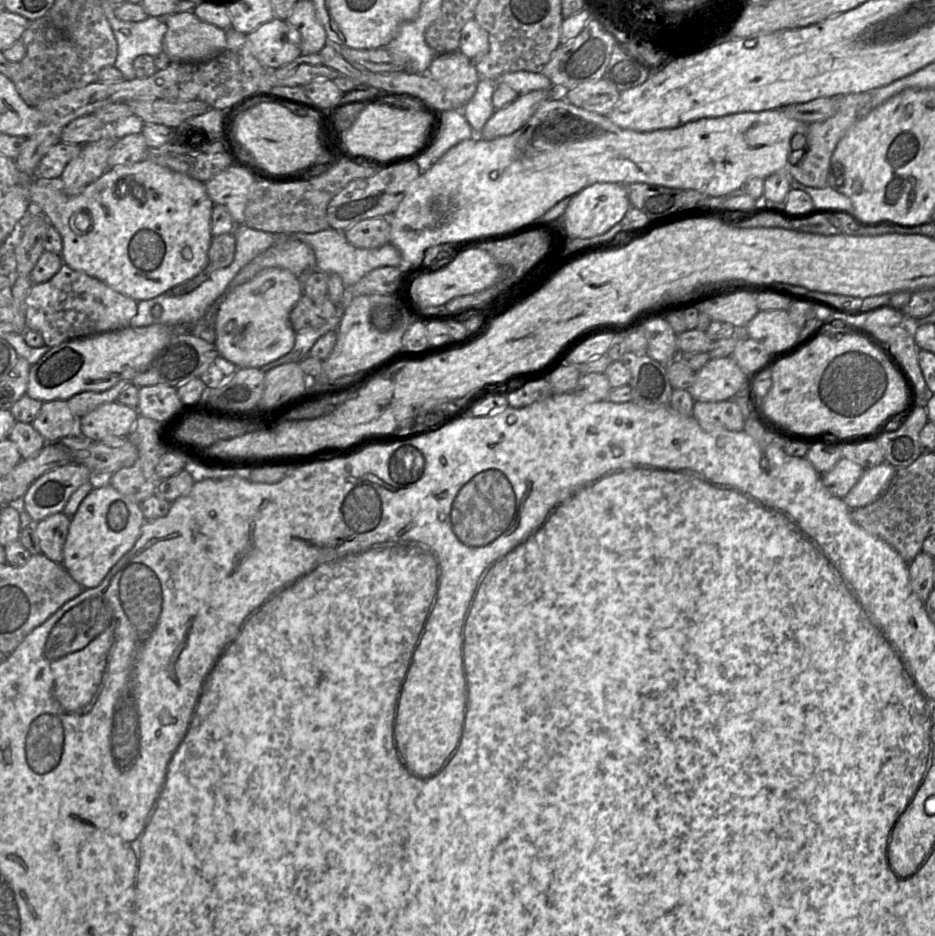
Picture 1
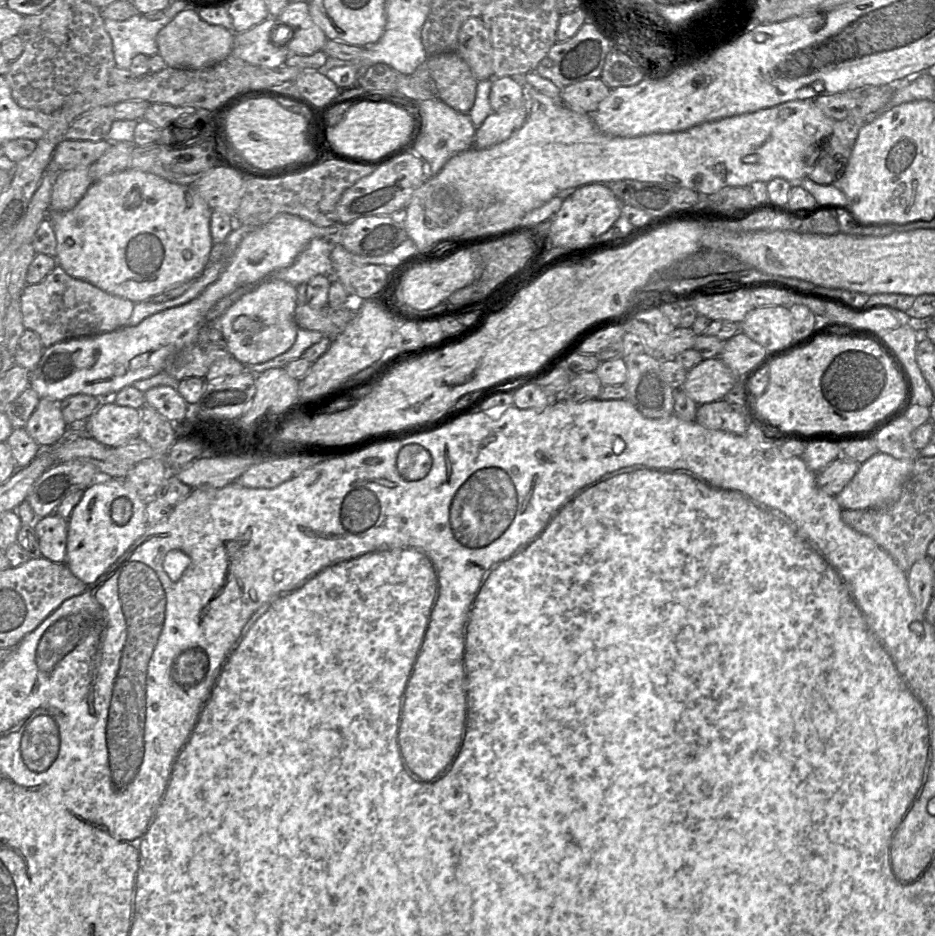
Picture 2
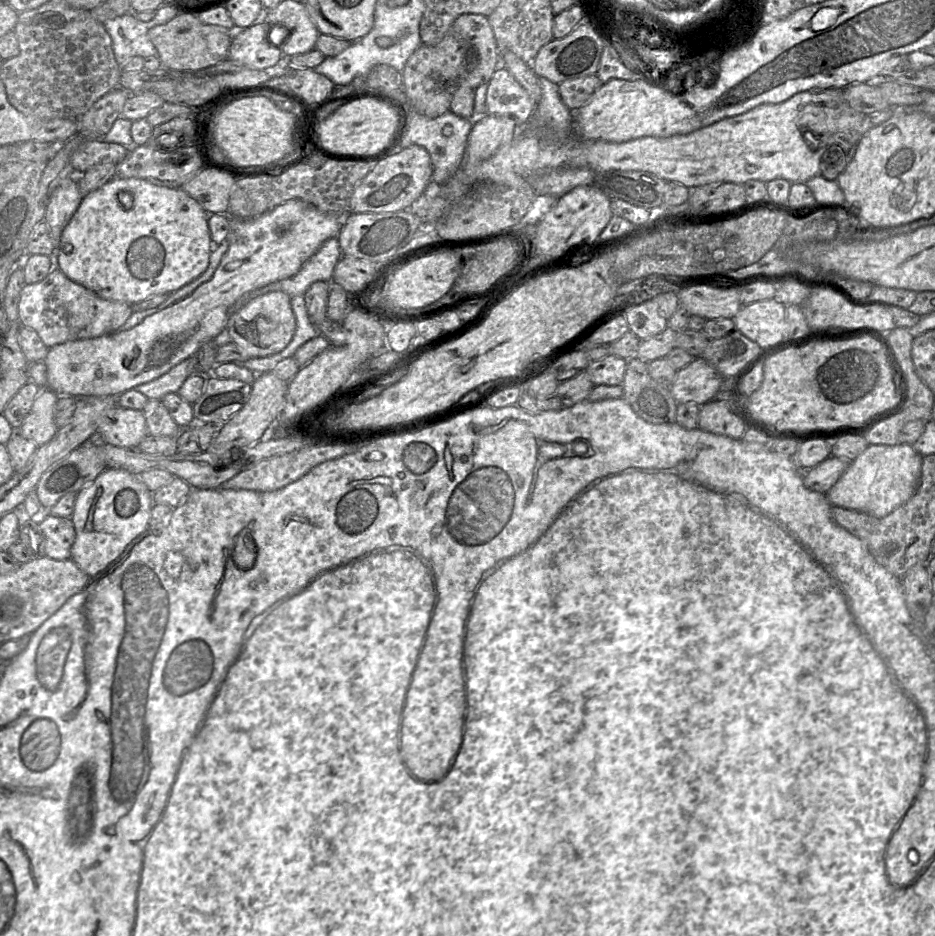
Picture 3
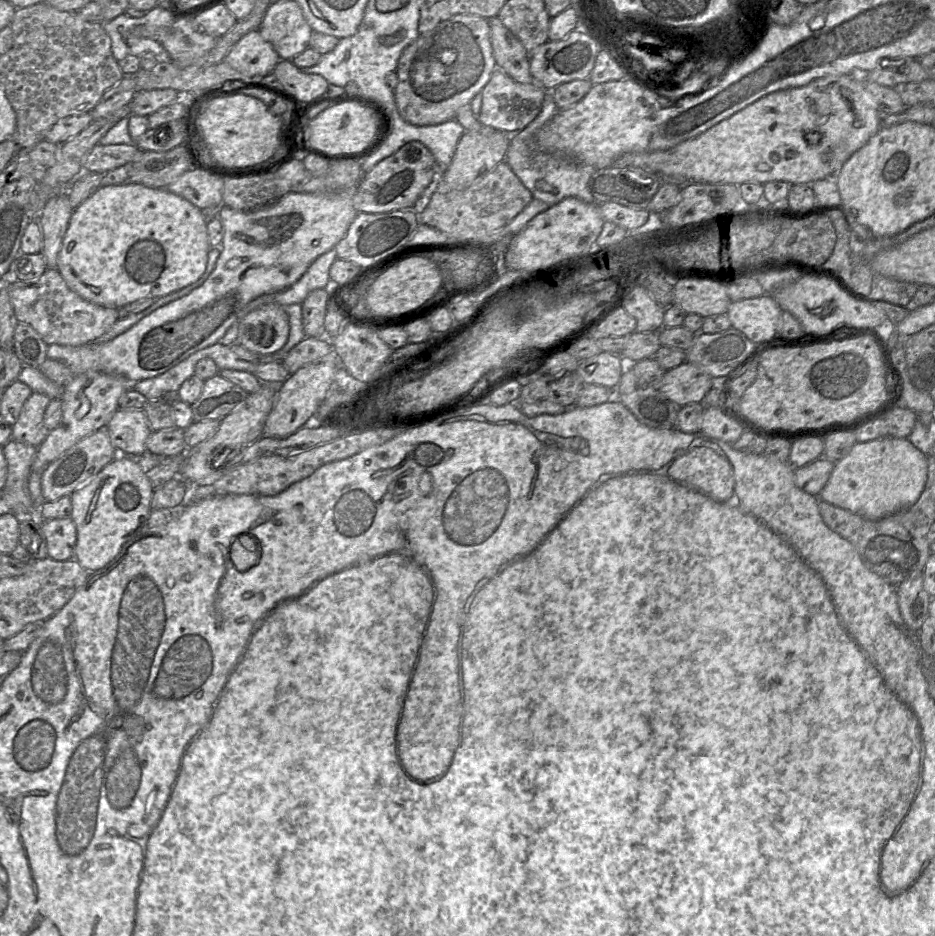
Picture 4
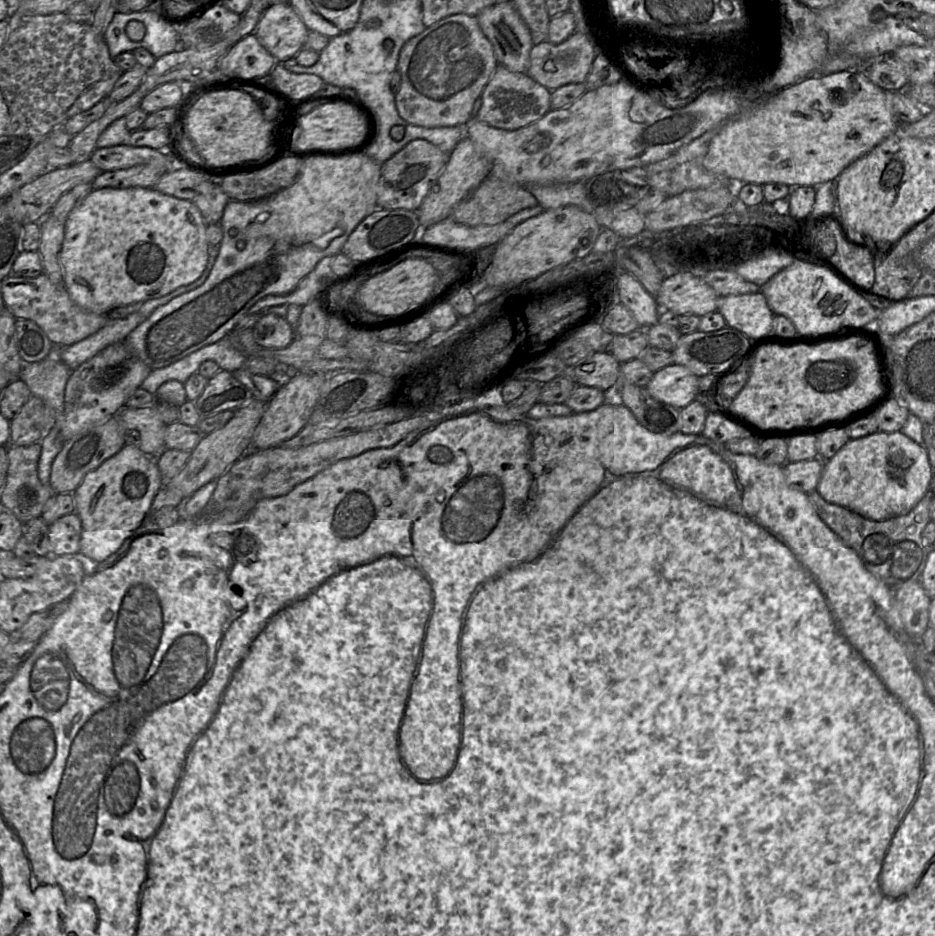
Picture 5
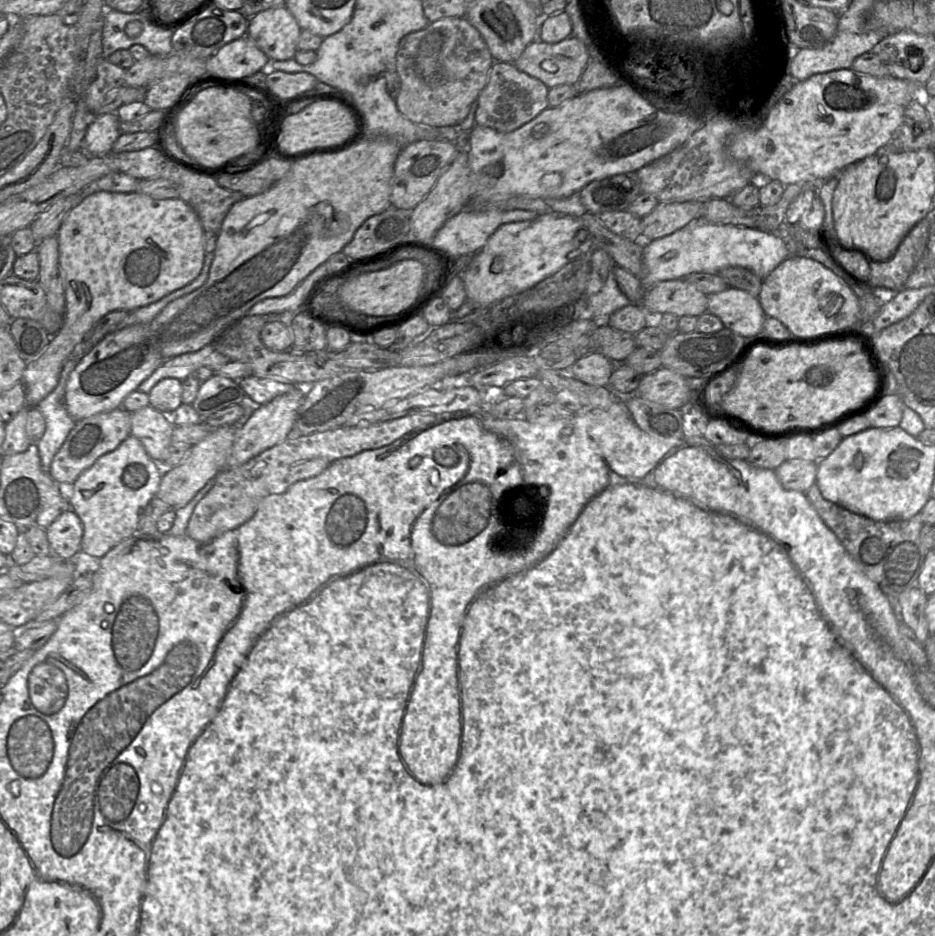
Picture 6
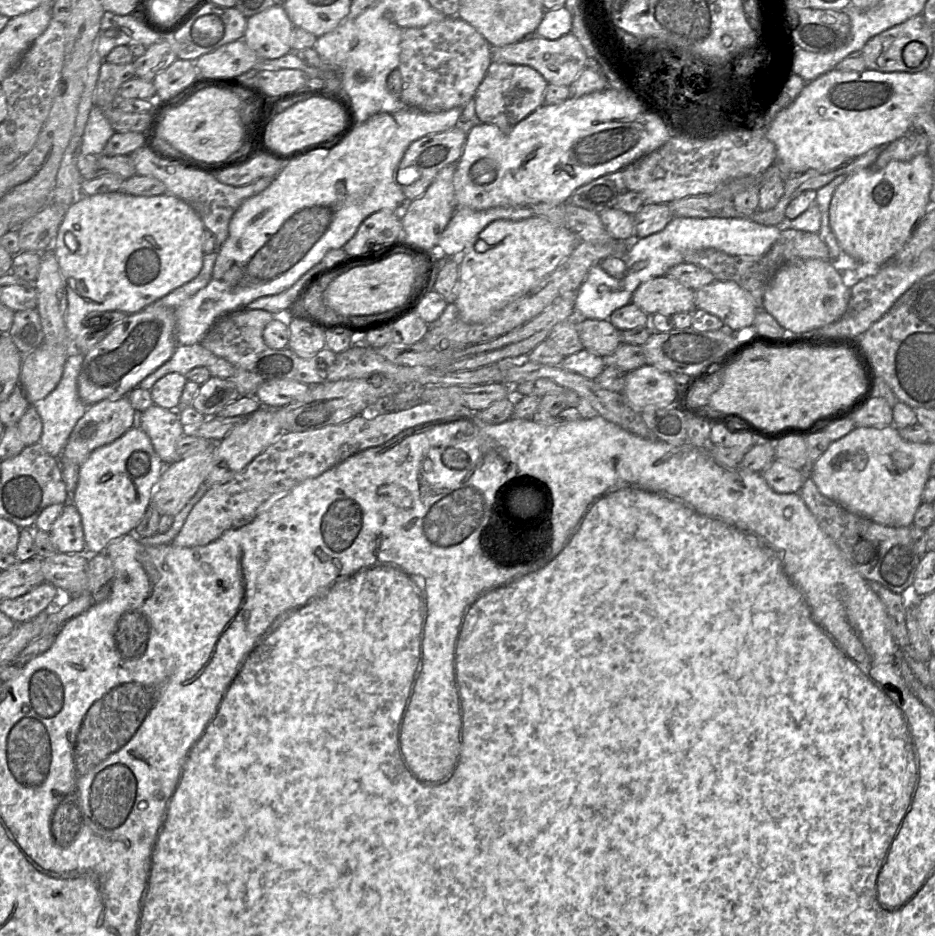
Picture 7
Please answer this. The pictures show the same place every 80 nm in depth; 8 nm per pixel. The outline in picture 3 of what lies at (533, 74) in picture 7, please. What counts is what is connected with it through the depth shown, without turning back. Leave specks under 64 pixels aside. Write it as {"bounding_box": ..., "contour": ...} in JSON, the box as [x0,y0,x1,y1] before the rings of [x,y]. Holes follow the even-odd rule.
{"bounding_box":[486,66,535,128],"contour":[[[499,66],[487,84],[486,107],[488,114],[513,117],[519,128],[532,117],[535,101],[504,66]]]}

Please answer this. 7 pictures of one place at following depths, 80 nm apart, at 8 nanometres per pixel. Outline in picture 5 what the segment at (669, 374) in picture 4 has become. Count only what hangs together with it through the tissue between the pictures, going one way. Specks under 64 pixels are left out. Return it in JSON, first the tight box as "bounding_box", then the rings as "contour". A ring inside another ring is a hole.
{"bounding_box":[646,364,699,409],"contour":[[[671,364],[653,374],[646,389],[655,399],[683,409],[699,394],[699,377],[687,367]]]}

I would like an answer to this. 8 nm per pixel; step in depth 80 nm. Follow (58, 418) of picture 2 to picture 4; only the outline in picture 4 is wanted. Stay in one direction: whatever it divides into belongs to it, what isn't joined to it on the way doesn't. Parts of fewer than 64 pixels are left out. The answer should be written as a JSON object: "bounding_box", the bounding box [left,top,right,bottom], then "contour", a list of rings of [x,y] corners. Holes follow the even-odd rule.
{"bounding_box":[12,393,51,447],"contour":[[[32,393],[24,403],[18,420],[12,425],[13,440],[39,447],[49,430],[44,425],[44,412],[51,399],[41,393]]]}

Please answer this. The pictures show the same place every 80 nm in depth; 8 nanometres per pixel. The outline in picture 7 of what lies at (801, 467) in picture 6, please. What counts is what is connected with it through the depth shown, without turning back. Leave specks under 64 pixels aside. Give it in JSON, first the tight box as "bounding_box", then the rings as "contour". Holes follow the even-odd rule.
{"bounding_box":[761,459,810,493],"contour":[[[774,459],[761,474],[775,492],[799,493],[806,478],[810,477],[810,465],[802,469],[795,469]],[[807,469],[809,469],[808,474],[806,474]]]}

